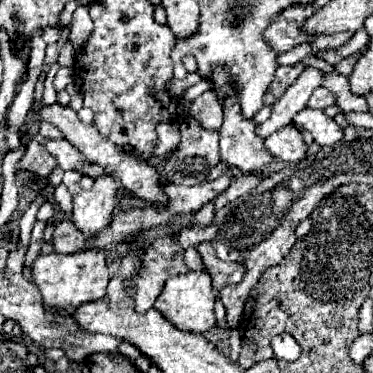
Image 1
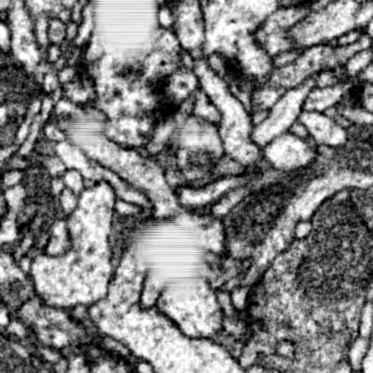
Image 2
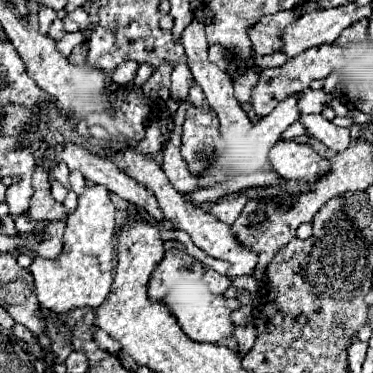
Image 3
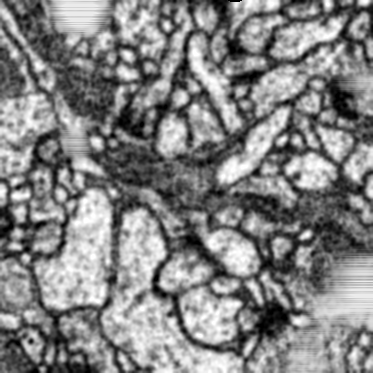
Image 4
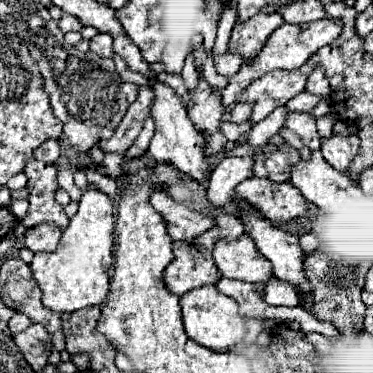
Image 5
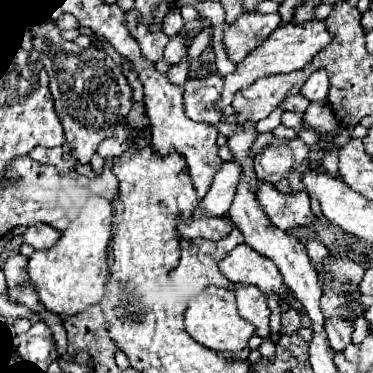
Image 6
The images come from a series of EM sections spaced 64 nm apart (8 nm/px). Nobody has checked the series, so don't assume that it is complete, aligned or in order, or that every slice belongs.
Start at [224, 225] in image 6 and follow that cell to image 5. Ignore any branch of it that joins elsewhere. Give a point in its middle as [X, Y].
[183, 225]

